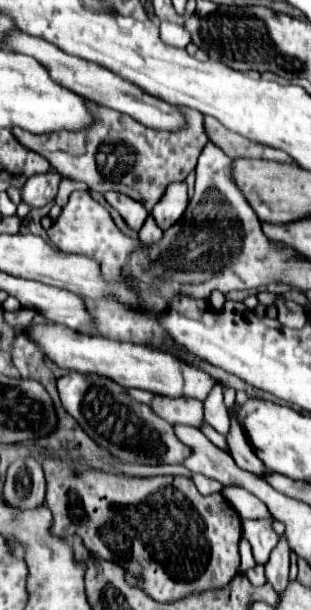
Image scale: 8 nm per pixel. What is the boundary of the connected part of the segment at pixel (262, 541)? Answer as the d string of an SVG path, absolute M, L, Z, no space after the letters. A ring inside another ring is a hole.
M268 519L268 521L242 521L242 535L250 541L254 559L262 565L268 563L272 549L280 541L280 537L272 531L272 519Z

